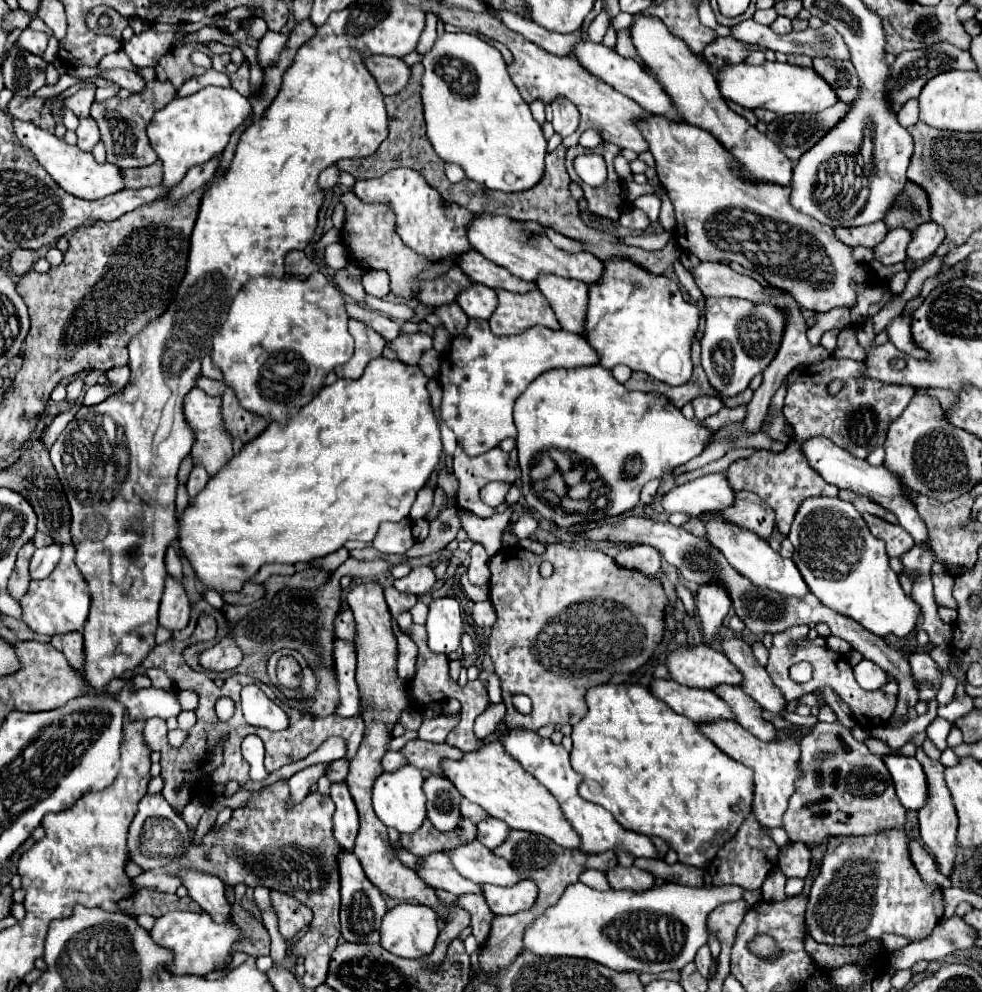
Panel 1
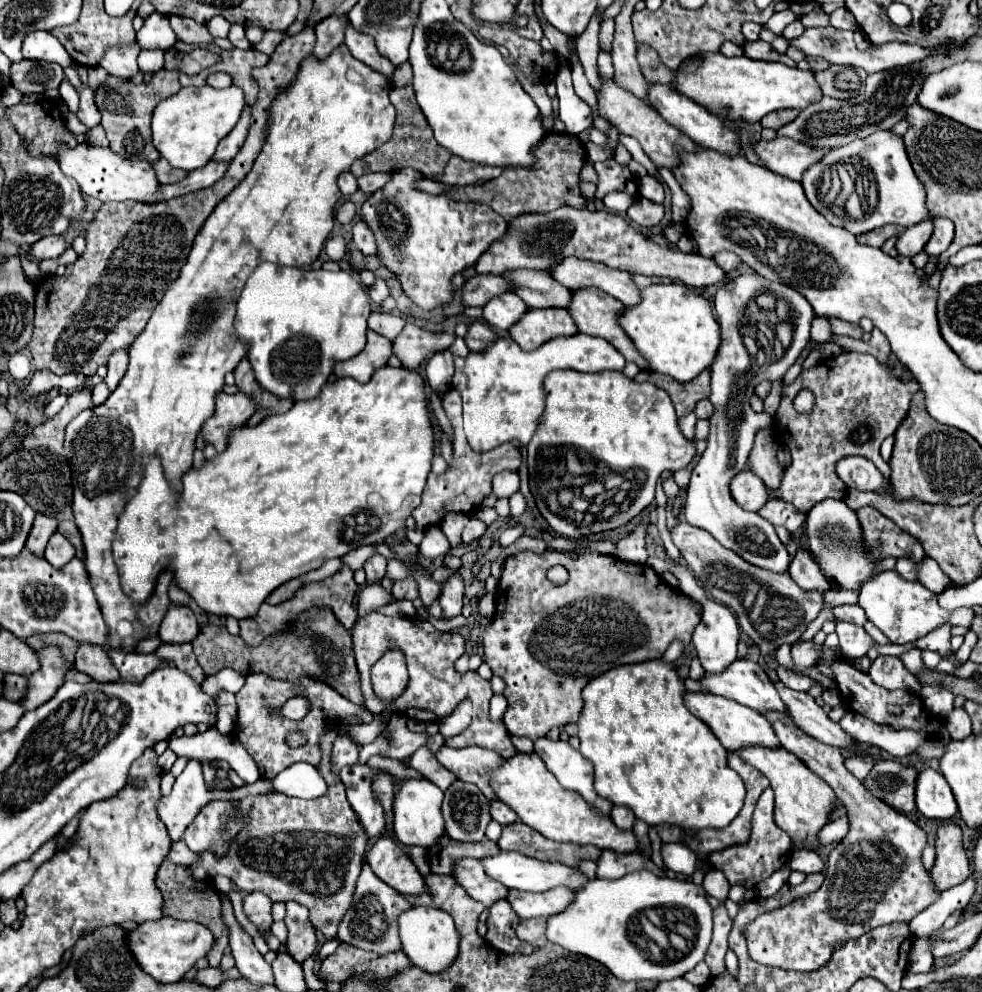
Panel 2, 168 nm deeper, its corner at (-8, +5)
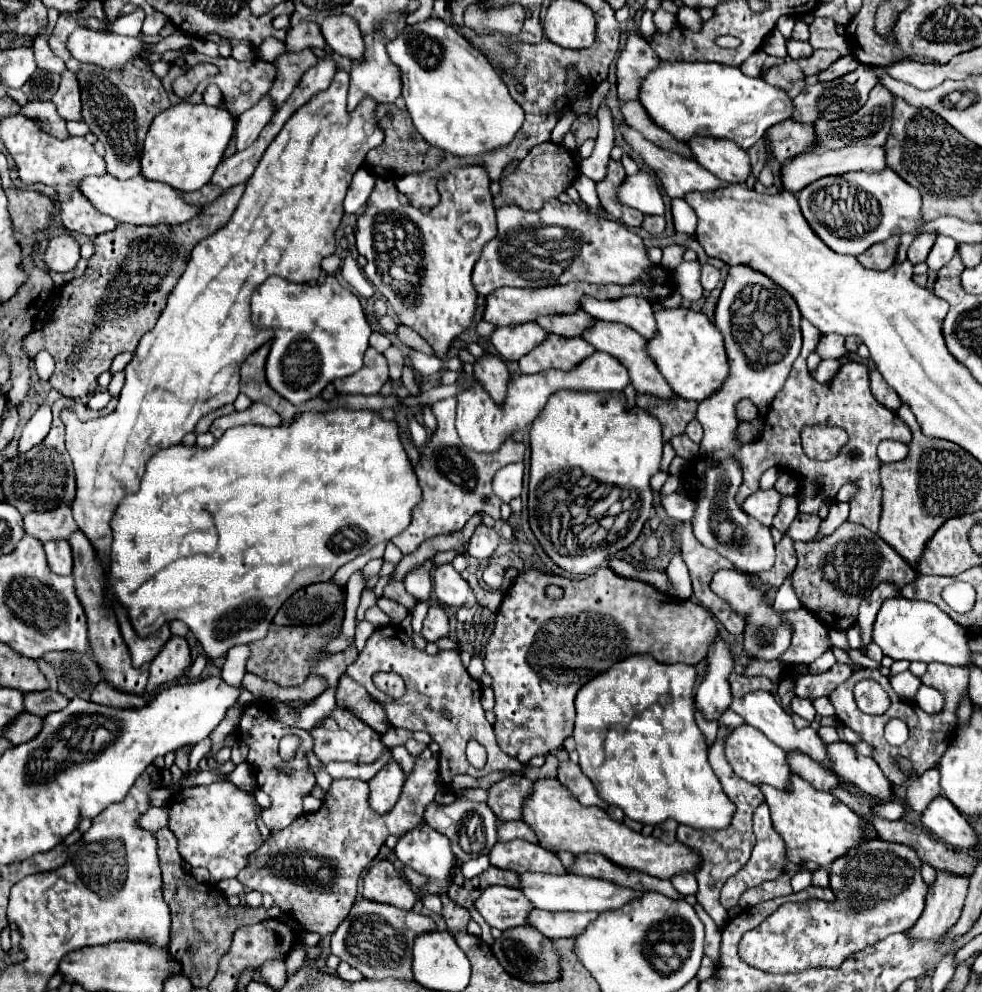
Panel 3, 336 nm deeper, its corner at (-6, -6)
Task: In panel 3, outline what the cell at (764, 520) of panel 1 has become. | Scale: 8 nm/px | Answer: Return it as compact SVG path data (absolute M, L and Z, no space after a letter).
M803 514L803 520L799 520L799 518L793 520L793 524L787 530L787 534L793 540L815 542L815 538L819 534L819 524L821 524L821 518L817 514Z

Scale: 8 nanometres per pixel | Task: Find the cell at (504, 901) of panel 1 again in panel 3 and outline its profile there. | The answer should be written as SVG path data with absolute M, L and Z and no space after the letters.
M533 910L529 916L529 924L537 928L543 936L555 938L575 938L579 932L585 932L587 924L595 920L597 912L545 912Z

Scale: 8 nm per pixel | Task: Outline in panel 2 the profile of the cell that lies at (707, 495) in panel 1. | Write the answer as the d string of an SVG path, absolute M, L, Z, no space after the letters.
M743 469L743 473L737 473L737 477L733 477L729 489L731 489L737 505L743 507L745 511L759 511L761 505L769 499L765 483L749 469Z

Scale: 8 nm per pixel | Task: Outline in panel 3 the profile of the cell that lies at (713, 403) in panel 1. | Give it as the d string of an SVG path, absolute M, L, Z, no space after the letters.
M691 420L691 422L687 424L685 434L687 434L687 436L695 442L695 444L701 444L701 438L703 438L703 428L701 428L701 424L699 424L697 420Z

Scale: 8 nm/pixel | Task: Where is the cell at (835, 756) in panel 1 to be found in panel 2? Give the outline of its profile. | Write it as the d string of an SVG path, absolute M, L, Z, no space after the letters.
M879 759L863 783L871 779L873 785L867 787L869 793L873 793L875 797L879 797L881 801L885 801L887 805L891 805L901 813L911 813L915 809L915 777L917 777L917 769L901 765L897 759Z

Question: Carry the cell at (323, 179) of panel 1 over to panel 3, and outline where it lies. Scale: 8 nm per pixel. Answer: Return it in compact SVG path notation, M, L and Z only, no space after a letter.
M359 168L355 172L351 188L349 188L349 192L345 196L345 202L343 202L347 214L355 214L355 212L359 212L365 206L371 190L375 186L375 180L377 178L375 178L375 174L369 168Z

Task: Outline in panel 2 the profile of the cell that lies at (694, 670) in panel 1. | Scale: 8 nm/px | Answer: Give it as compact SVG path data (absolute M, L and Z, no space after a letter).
M735 659L733 665L725 667L725 671L721 673L703 673L703 677L699 679L701 687L715 693L715 695L721 695L721 697L727 697L727 699L733 699L741 705L747 705L759 713L765 713L765 711L785 711L783 707L783 701L779 699L779 693L775 691L773 683L769 681L767 673L763 671L763 667L759 663L753 663L749 659Z

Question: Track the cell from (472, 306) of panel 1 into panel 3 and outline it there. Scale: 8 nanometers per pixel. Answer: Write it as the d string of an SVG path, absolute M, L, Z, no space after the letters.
M529 322L521 326L499 326L491 342L505 360L521 360L527 352L537 348L549 334L539 324Z

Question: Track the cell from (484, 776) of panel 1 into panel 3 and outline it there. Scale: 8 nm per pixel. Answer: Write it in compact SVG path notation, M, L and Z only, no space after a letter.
M537 780L533 794L525 802L523 820L535 830L539 844L551 852L567 850L573 854L597 852L603 854L617 866L627 870L635 870L641 874L649 874L661 880L671 880L683 872L695 872L701 866L701 856L681 842L663 844L653 836L643 836L623 822L617 822L607 816L605 810L595 806L583 806L579 800L567 792L567 788L559 780Z

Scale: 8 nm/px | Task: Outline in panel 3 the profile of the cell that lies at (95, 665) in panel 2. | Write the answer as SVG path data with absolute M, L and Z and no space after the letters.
M101 680L99 686L95 688L95 692L91 694L91 702L111 706L111 708L141 708L143 704L147 704L147 700L143 696L129 696L125 692L119 692L119 690L111 688L105 680Z

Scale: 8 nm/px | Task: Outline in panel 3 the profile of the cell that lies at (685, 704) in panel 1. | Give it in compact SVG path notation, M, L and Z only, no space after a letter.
M749 724L739 726L739 728L735 728L731 732L731 736L725 742L725 754L727 754L727 760L729 760L731 768L735 770L735 774L739 778L743 778L745 782L755 784L755 786L769 784L769 786L779 788L779 790L787 790L789 788L791 768L787 764L787 754L779 746L771 744L771 740L767 740L761 732L757 732Z

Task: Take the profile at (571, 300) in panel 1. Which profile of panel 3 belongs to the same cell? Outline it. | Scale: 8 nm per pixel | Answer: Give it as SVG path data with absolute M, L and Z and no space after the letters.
M595 320L595 326L591 330L587 330L583 334L583 338L593 344L597 350L607 352L611 356L615 356L621 364L625 364L625 368L629 370L631 376L631 384L637 392L649 394L649 396L659 396L661 400L673 400L675 392L671 392L671 386L667 384L667 380L663 380L661 372L655 368L655 362L651 360L651 356L647 356L647 340L643 336L639 336L635 330L627 328L625 324L605 324L601 320Z

